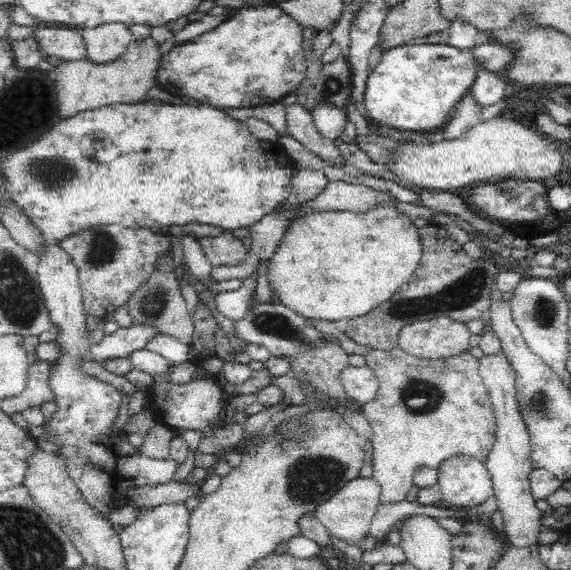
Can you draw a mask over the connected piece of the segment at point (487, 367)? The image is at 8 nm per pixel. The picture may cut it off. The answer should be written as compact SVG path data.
M504 352L483 356L480 359L478 372L491 396L493 416L497 422L495 443L485 466L494 483L494 496L503 517L505 539L508 545L517 546L517 548L539 545L539 531L544 525L545 515L537 508L536 500L531 493L529 483L529 475L532 471L531 448L526 423L521 419L518 410L514 386L516 373Z

